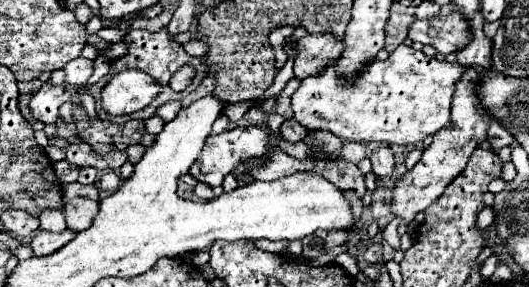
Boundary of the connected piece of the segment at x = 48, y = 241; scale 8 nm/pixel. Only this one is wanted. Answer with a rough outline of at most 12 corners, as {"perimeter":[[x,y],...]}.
{"perimeter":[[37,231],[31,241],[35,257],[59,251],[75,239],[63,233]]}

